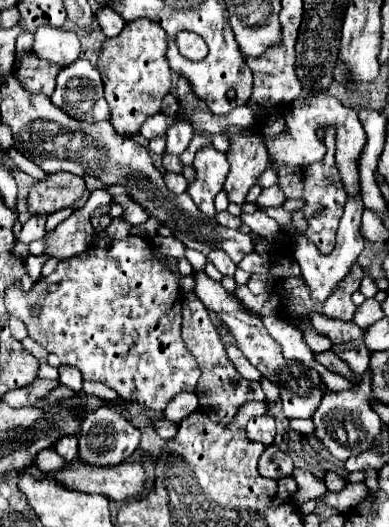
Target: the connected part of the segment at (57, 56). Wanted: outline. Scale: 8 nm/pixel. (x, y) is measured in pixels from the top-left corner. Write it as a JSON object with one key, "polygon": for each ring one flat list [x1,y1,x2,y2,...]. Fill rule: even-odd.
{"polygon":[[38,28,34,34,34,54,56,64,72,64,80,56,80,40,72,30]]}

